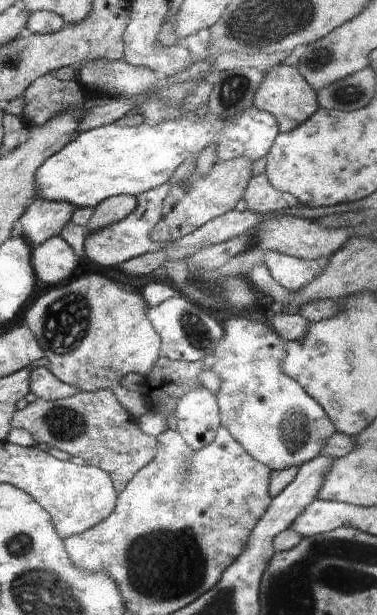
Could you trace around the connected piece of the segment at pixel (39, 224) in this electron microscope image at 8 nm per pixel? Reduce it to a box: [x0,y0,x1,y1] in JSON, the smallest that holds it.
[19,197,76,247]

